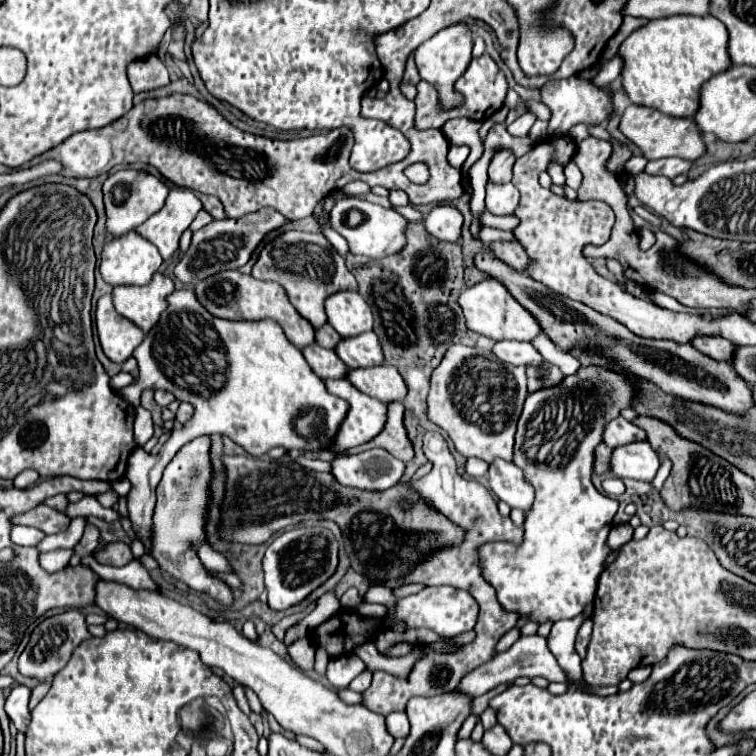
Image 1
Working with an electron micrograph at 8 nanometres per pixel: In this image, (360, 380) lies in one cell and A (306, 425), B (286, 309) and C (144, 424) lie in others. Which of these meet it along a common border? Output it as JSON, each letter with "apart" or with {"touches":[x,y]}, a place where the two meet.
{"A":"apart","B":"apart","C":"apart"}

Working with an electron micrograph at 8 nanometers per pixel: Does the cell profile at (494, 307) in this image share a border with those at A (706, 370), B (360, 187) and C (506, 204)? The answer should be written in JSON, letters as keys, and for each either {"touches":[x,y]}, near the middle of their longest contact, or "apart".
{"A":{"touches":[518,302]},"B":"apart","C":"apart"}

